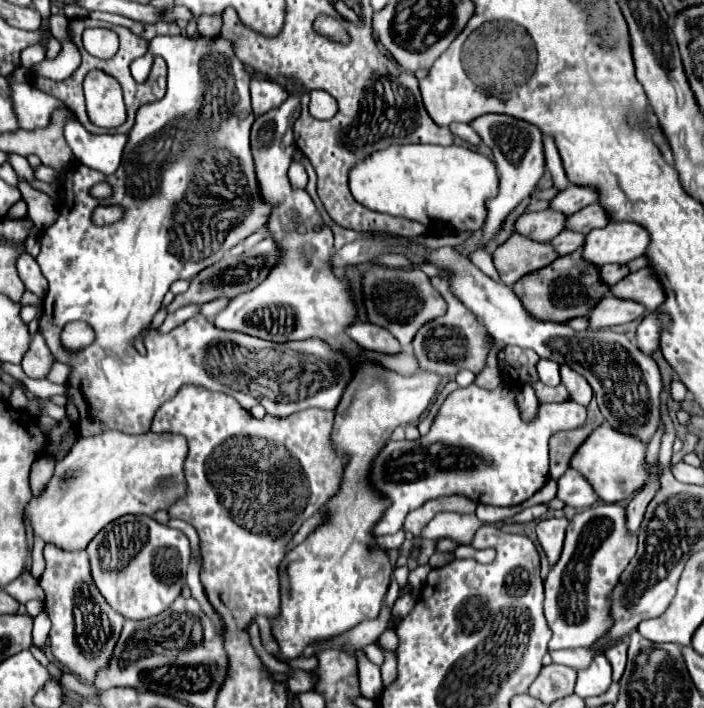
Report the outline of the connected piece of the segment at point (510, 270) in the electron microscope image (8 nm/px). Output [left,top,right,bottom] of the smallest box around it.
[493,232,559,286]

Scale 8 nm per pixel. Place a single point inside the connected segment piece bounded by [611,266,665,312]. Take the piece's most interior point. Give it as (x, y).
(643, 286)

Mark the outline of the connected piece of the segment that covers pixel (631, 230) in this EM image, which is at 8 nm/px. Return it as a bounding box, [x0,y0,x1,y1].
[583,222,649,264]

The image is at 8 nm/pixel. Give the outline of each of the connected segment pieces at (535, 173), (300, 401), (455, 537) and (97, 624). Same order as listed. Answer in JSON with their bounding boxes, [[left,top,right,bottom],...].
[[471,114,545,250],[37,34,355,436],[417,512,483,544],[39,544,123,684]]

